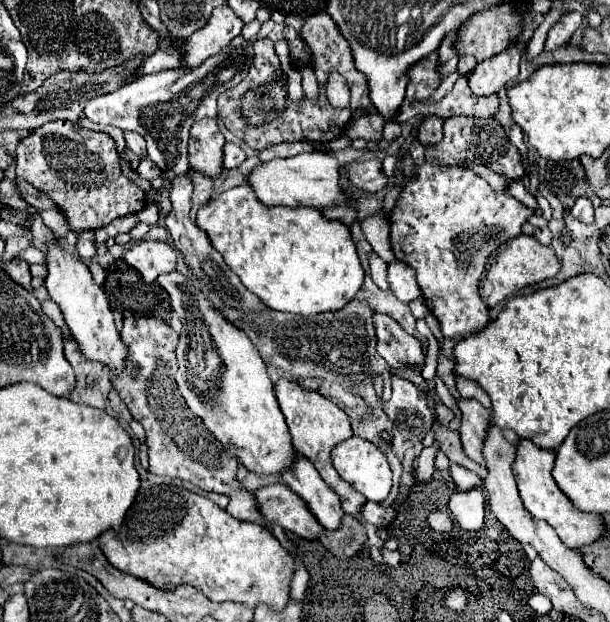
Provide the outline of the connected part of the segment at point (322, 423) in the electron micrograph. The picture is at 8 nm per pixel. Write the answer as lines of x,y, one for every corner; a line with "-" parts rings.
280,378
276,382
276,398
278,398
280,410
286,418
294,450
300,452
302,456
306,456
316,466
322,480
340,496
344,512
352,514
352,516
360,516
360,506
366,500
348,482
344,482
340,478
340,474
336,474
336,470
332,466
332,456
330,456
330,452
336,444
340,444
352,436
352,424
350,424
348,414
344,410
340,410
332,400
324,398
320,392
308,392
308,390
300,388
296,382
290,382
286,378

